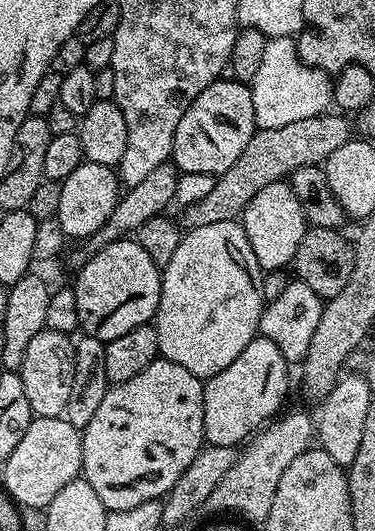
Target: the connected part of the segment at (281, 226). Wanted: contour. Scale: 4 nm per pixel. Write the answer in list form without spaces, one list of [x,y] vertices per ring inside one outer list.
[[[288,182],[271,184],[258,190],[258,194],[250,198],[250,206],[246,206],[242,223],[246,238],[250,242],[250,250],[254,250],[254,258],[258,258],[258,266],[265,273],[279,272],[291,265],[298,250],[298,242],[302,242],[304,233],[310,227],[304,219],[300,200]]]

